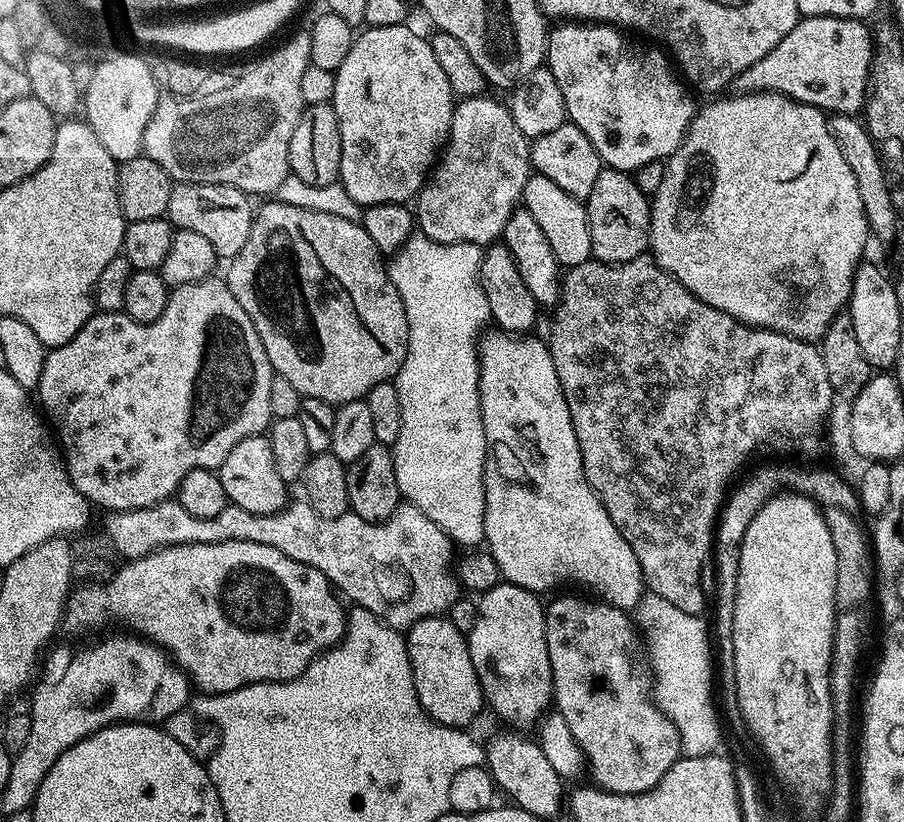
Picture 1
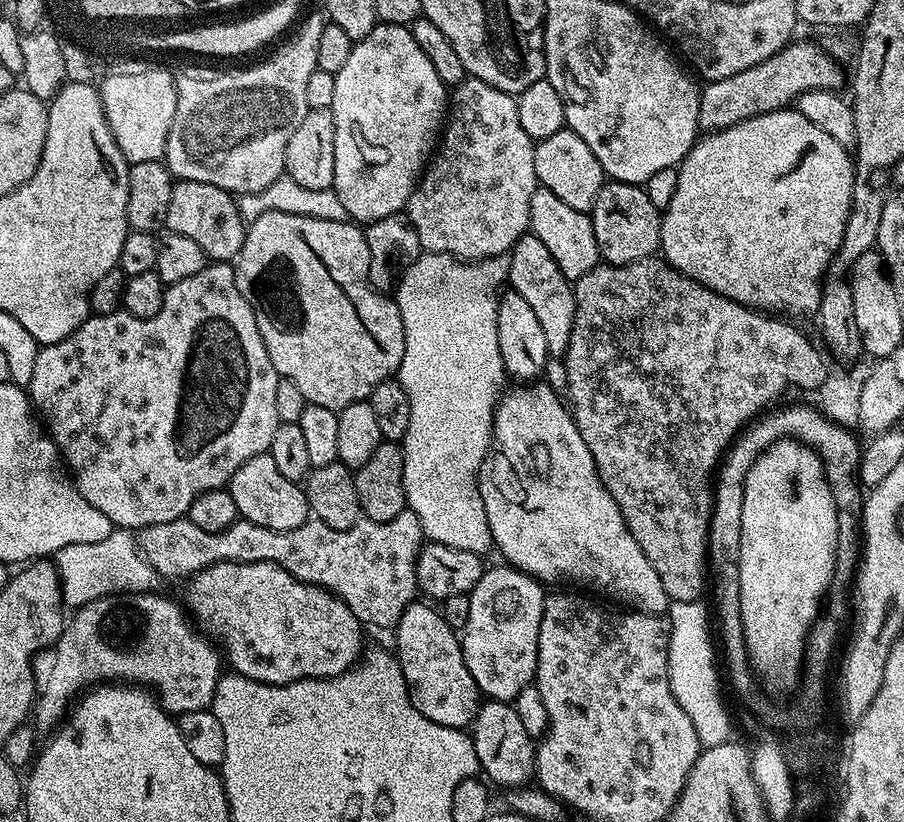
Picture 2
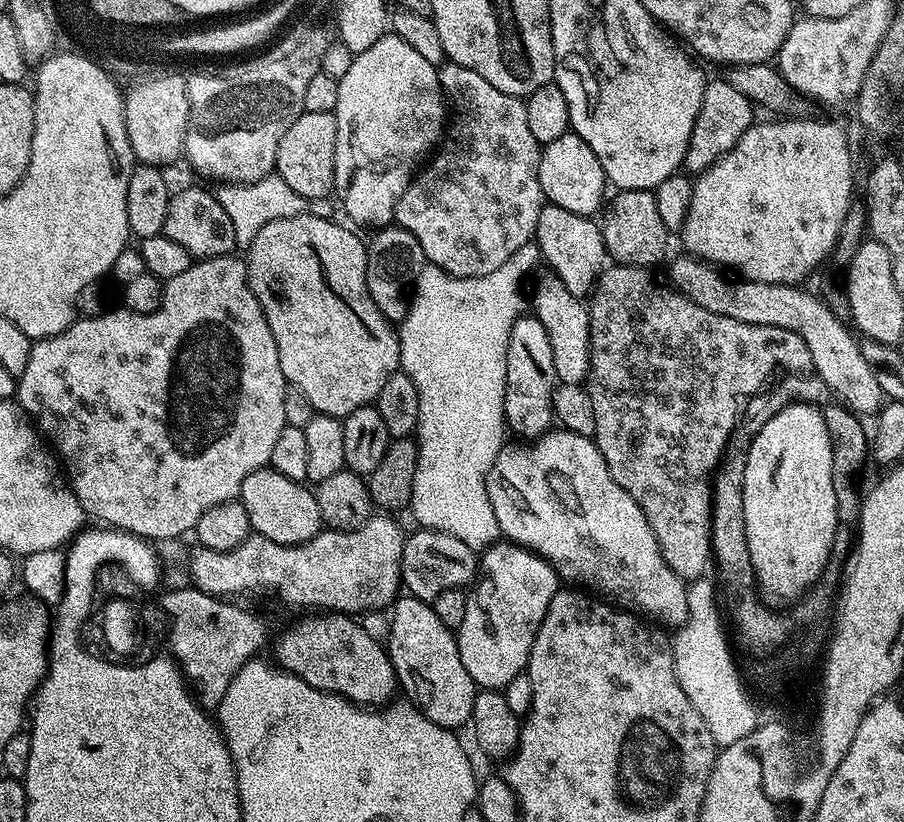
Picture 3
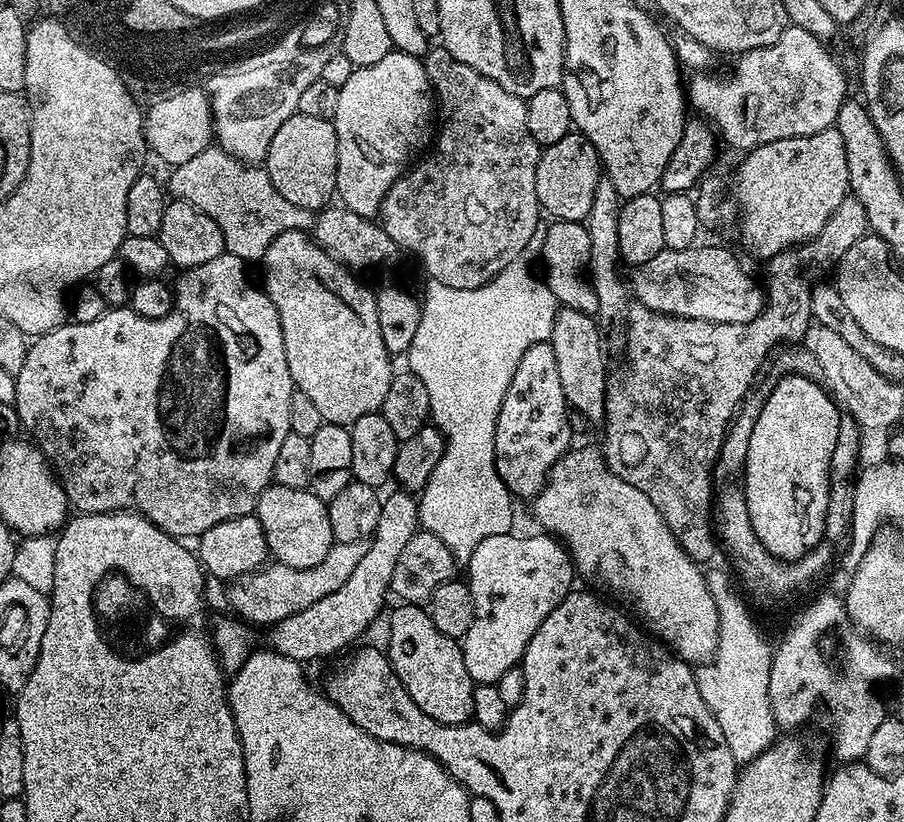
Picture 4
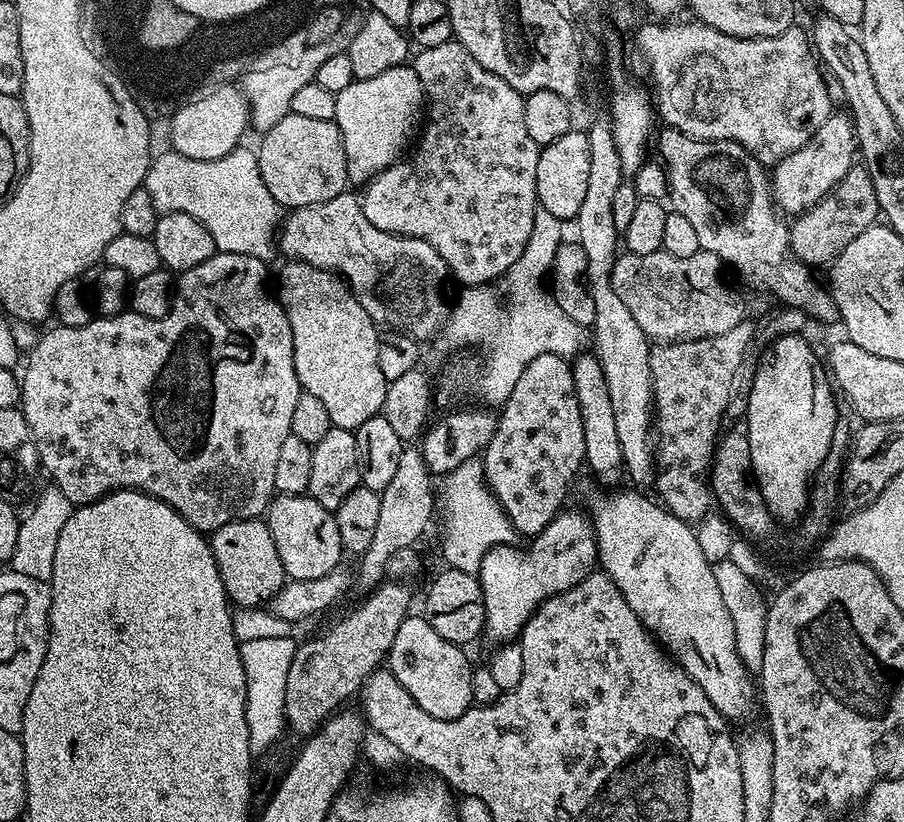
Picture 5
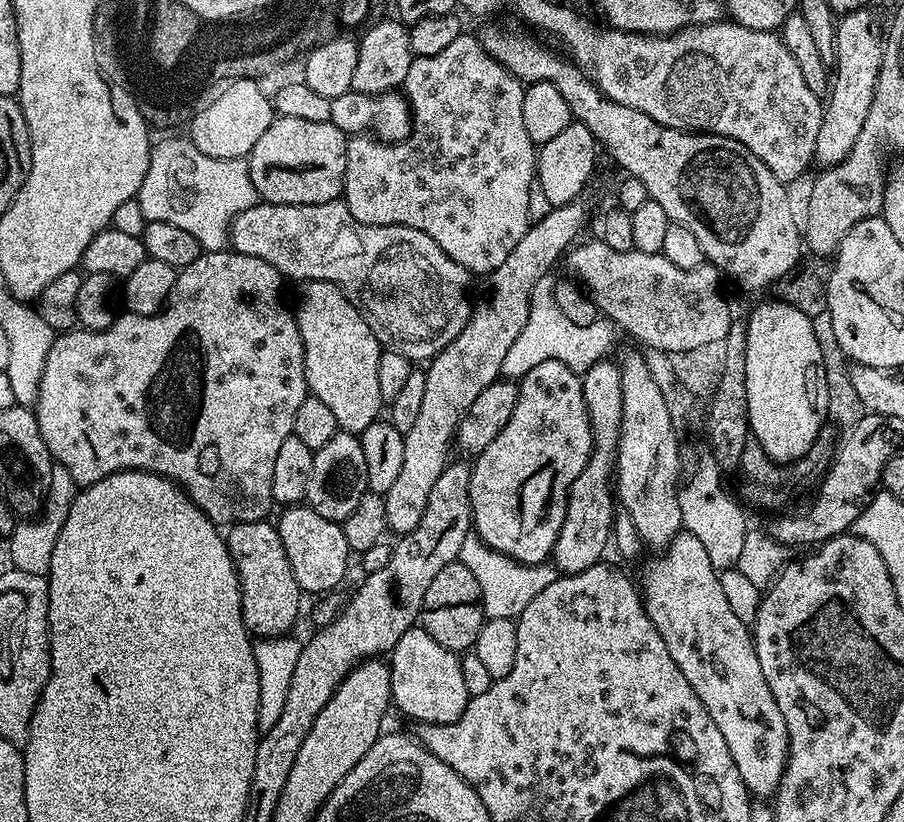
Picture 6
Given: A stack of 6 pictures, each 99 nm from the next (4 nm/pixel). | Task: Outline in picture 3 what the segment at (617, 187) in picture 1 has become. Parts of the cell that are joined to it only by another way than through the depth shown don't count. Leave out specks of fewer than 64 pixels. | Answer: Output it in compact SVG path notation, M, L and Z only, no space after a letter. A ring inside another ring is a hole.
M620 190L615 194L617 196L613 200L611 197L603 209L604 220L599 221L608 255L618 264L651 269L652 264L658 263L667 254L670 239L668 228L662 226L662 217L658 215L655 195L648 190Z

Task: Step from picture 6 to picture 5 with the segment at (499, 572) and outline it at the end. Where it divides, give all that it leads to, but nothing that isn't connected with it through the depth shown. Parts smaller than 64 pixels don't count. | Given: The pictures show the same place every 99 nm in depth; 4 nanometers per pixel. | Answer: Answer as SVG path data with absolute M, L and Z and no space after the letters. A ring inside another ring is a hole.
M473 458L462 462L454 471L443 477L444 485L438 488L438 516L444 519L444 541L440 548L444 551L444 564L454 570L479 573L480 563L485 554L495 544L506 544L517 539L518 533L509 522L502 505L496 501L496 495L488 488L488 481L484 478L484 465L479 459Z

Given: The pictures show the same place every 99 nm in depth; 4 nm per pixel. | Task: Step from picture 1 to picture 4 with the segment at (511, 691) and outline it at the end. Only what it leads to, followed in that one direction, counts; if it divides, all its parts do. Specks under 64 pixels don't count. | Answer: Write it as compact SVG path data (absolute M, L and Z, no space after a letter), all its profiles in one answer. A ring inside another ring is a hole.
M512 532L494 534L482 538L466 561L468 576L466 583L472 601L474 602L474 622L470 622L470 630L462 638L466 674L470 674L473 685L495 684L500 681L506 670L517 667L523 661L524 651L534 638L534 630L542 626L546 614L566 598L566 594L573 591L572 557L567 548L551 534L540 536L516 536Z

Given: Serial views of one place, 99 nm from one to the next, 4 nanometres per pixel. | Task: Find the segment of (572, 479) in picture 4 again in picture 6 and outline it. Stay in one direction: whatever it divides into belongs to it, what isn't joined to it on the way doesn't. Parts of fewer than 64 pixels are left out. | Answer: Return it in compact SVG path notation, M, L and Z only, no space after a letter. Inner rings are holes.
M681 530L667 545L664 553L666 553L664 560L654 561L652 569L644 576L644 588L642 584L644 609L648 611L650 622L654 622L658 634L662 634L662 642L666 642L666 650L670 650L670 658L674 658L678 670L682 670L686 682L690 682L694 694L698 694L698 698L706 706L710 718L714 718L714 726L718 726L718 730L722 730L722 738L726 738L726 746L730 746L730 758L734 758L734 766L738 766L738 774L744 785L748 787L749 793L753 797L771 797L780 787L780 779L784 777L784 767L788 765L788 731L786 730L786 718L782 718L782 710L778 710L778 702L774 702L774 694L770 694L770 686L766 686L766 678L762 678L762 666L758 666L758 654L753 633L750 631L749 625L744 624L742 618L738 618L738 614L734 614L734 610L730 610L730 602L726 598L726 594L722 594L720 572L712 564L710 555L706 554L706 549L698 538L692 536L688 531Z

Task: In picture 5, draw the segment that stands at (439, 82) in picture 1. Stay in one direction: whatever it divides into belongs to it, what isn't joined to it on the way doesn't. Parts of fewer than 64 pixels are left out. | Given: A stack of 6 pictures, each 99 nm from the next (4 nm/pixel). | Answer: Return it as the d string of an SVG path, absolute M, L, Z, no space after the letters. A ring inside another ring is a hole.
M407 63L382 70L382 74L374 74L374 78L353 79L346 90L336 93L335 121L342 134L344 153L348 159L348 178L353 185L367 184L382 169L401 159L403 152L400 151L409 147L412 127L421 123L425 108L422 82L415 67Z

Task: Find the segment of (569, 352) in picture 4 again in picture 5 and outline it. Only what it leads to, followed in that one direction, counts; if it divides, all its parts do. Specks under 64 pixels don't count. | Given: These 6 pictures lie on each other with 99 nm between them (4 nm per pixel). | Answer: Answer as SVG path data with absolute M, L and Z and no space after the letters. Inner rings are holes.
M594 354L580 356L570 364L572 370L572 392L578 398L578 410L582 414L582 438L584 439L584 459L587 467L596 474L604 488L614 488L624 476L624 455L622 442L618 442L618 426L614 422L614 406L610 402L610 390L602 374L600 360Z

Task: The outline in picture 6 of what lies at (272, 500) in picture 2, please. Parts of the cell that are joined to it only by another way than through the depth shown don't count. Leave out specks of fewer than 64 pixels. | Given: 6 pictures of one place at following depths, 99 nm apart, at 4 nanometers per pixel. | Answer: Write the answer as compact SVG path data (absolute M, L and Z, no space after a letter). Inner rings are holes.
M288 506L278 519L278 531L282 546L290 558L290 570L305 593L327 594L341 587L344 575L348 572L348 539L343 527L335 520L322 518L314 509L307 506Z

